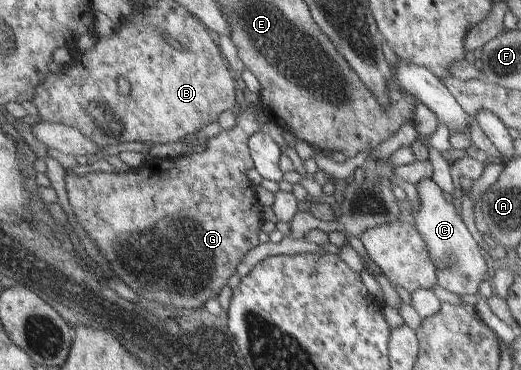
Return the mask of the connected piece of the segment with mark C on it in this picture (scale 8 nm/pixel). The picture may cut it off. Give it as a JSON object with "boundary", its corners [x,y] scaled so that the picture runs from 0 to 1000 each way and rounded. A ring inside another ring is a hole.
{"boundary":[[[825,478],[795,495],[802,524],[802,562],[789,573],[793,614],[810,638],[823,700],[837,719],[841,773],[860,786],[906,784],[914,792],[917,762],[933,754],[933,708],[921,692],[921,670],[902,635],[902,605],[894,605],[894,584],[879,573],[879,562],[864,541],[856,541],[856,508],[841,497],[841,486]]]}

